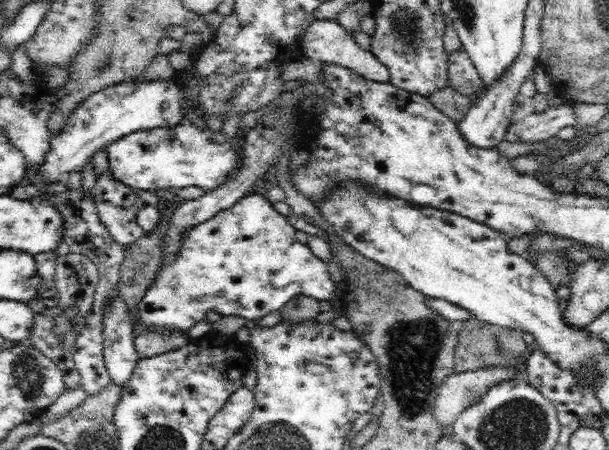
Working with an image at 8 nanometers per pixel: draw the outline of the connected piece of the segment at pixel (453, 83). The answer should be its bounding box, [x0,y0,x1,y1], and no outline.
[447,47,485,101]

